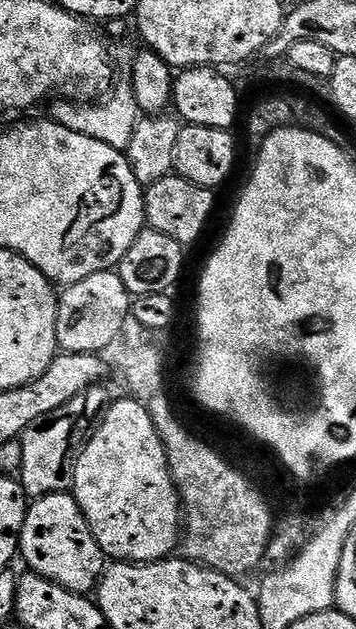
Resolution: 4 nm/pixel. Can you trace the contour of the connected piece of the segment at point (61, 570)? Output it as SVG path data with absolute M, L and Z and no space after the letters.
M47 493L37 496L37 498L27 506L23 528L20 529L16 538L16 551L21 558L21 562L25 564L31 572L51 581L62 581L62 578L71 570L70 575L71 572L79 566L78 558L82 555L82 547L78 544L78 523L80 527L78 503L74 500L73 494L62 494L63 493Z

